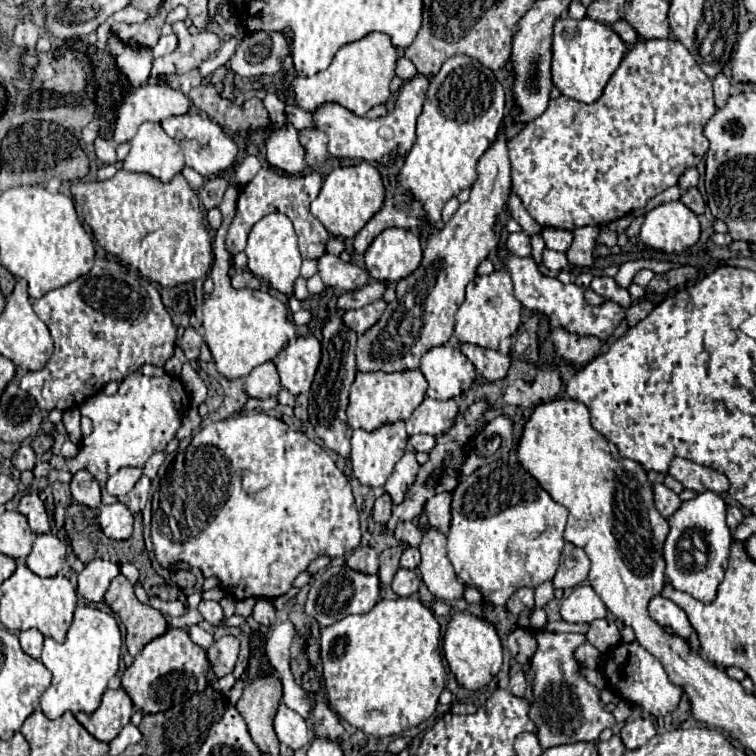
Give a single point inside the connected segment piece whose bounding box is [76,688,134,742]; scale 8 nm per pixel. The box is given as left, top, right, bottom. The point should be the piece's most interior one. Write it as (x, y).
(105, 723)

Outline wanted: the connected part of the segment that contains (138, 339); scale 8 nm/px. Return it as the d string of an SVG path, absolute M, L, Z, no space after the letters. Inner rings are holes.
M96 260L94 268L88 274L34 300L34 312L40 316L40 320L46 322L54 338L54 354L44 368L36 372L26 372L20 380L20 388L32 394L38 406L46 412L54 408L62 412L66 408L74 408L92 394L100 392L108 382L122 382L142 364L164 366L164 362L174 354L176 326L172 324L158 290L150 284L150 280L142 278L116 260Z

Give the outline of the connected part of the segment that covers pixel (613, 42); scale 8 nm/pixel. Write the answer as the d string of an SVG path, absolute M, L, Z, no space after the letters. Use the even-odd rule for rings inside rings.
M588 16L582 20L558 18L554 24L554 36L552 36L554 86L568 98L592 104L602 96L604 86L620 66L624 54L626 54L624 40L608 24L596 22Z

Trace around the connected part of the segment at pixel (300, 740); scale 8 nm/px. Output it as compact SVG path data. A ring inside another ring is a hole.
M280 704L278 712L276 712L274 730L276 730L278 740L282 744L290 746L292 750L298 750L310 742L310 732L308 732L306 720L298 712L290 710L286 704Z

